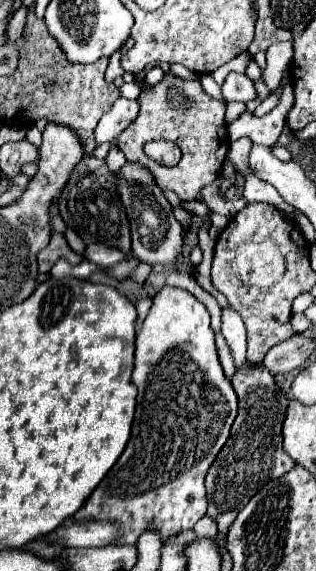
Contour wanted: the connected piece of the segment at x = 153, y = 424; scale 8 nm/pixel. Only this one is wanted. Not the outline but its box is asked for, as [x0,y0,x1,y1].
[73,287,237,545]

